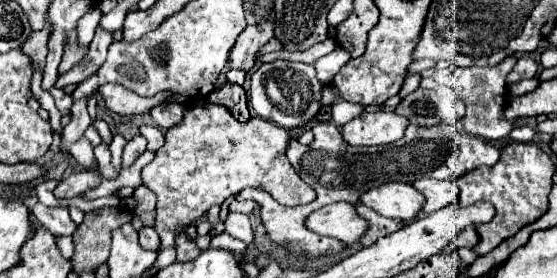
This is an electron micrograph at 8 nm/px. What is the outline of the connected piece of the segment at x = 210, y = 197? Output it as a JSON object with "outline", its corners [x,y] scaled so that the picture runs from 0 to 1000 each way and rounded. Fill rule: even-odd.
{"outline":[[[372,371],[372,378],[343,378],[339,392],[332,392],[329,435],[296,478],[296,522],[282,536],[278,572],[268,594],[260,594],[253,615],[257,665],[275,680],[282,701],[278,831],[289,853],[289,896],[314,888],[318,853],[339,809],[357,809],[372,781],[372,759],[382,737],[400,737],[408,709],[436,687],[440,673],[476,680],[501,730],[519,745],[562,723],[566,687],[551,658],[537,651],[537,629],[530,622],[519,572],[512,565],[512,543],[522,500],[526,500],[522,471],[501,464],[501,450],[490,450],[487,435],[472,435],[469,421],[451,421],[440,442],[425,435],[415,414],[415,399],[400,378]]]}

